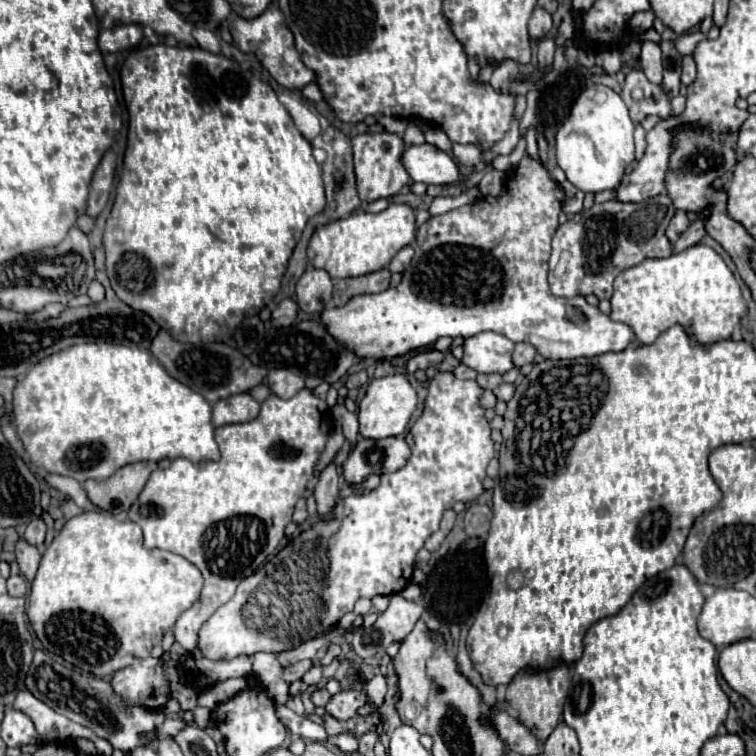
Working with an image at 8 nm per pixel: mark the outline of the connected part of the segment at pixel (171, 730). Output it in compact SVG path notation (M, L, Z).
M166 718L166 720L164 720L164 724L160 726L160 732L162 732L162 734L168 734L168 736L172 736L172 734L178 734L178 732L180 732L184 726L186 726L186 722L182 722L182 720Z

